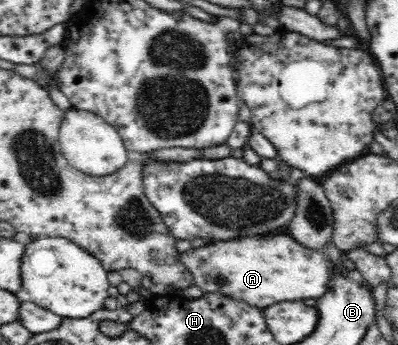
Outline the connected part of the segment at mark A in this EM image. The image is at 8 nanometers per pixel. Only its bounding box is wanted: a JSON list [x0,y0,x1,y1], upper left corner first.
[179,231,335,310]

